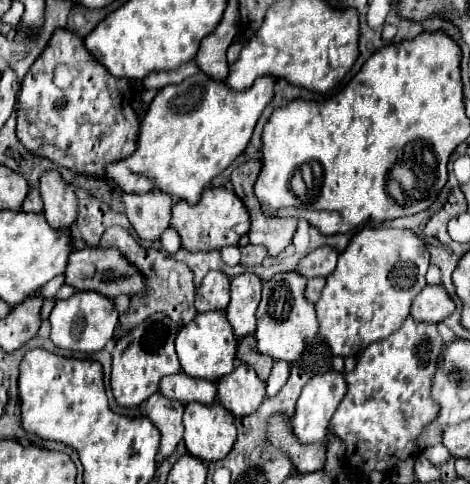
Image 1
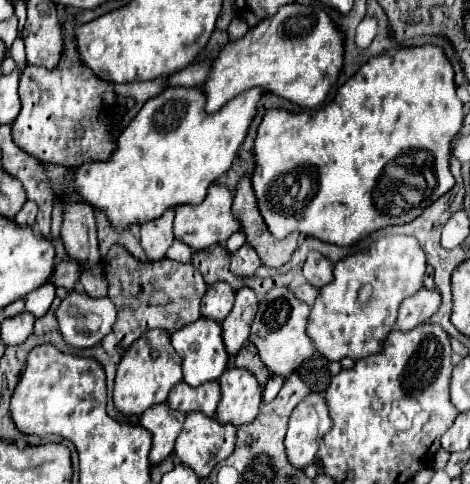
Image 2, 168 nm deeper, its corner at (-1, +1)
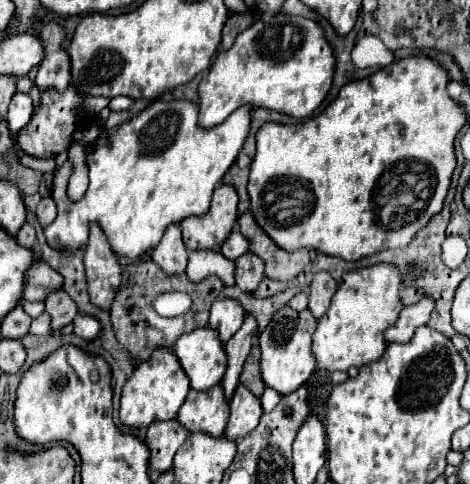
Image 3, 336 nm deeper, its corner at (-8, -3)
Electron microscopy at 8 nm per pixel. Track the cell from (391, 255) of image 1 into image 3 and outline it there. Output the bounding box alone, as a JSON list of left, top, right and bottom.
[312,264,404,370]

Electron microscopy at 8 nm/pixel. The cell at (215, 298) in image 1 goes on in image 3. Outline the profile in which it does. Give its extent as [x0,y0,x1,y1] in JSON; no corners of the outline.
[208,298,244,342]

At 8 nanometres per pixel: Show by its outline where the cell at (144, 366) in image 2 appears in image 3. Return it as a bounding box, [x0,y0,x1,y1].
[120,348,190,428]

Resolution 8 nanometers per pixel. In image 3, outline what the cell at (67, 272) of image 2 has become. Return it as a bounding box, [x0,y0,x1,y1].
[24,256,62,302]

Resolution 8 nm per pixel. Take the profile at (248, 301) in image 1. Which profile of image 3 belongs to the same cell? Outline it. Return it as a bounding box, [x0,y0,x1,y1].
[222,316,256,398]

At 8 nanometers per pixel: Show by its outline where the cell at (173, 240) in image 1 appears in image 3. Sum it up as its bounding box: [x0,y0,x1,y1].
[184,250,234,284]

